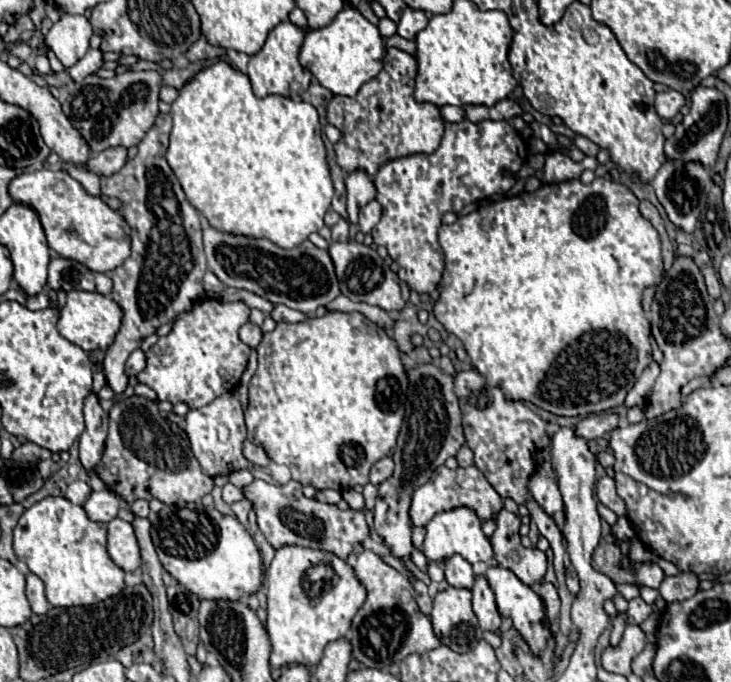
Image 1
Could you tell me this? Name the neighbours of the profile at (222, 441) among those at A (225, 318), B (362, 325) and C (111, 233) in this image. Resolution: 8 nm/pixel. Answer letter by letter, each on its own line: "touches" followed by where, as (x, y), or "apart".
A: touches (213, 399)
B: touches (245, 425)
C: apart

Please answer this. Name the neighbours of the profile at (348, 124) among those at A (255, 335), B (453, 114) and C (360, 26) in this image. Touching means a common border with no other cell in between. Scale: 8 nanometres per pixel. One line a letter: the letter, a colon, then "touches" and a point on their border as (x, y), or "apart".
A: apart
B: touches (441, 116)
C: touches (366, 81)

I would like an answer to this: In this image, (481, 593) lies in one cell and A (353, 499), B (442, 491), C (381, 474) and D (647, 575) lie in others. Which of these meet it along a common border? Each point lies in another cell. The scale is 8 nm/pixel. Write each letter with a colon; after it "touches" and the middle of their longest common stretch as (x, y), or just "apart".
A: apart
B: apart
C: apart
D: apart

